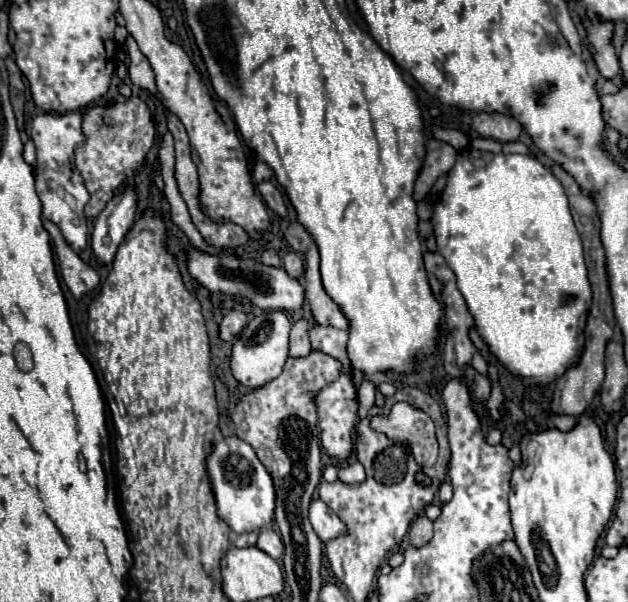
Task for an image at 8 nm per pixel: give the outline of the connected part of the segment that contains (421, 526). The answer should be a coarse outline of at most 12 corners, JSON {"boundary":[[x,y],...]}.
{"boundary":[[419,516],[409,530],[415,548],[433,538],[433,522]]}

